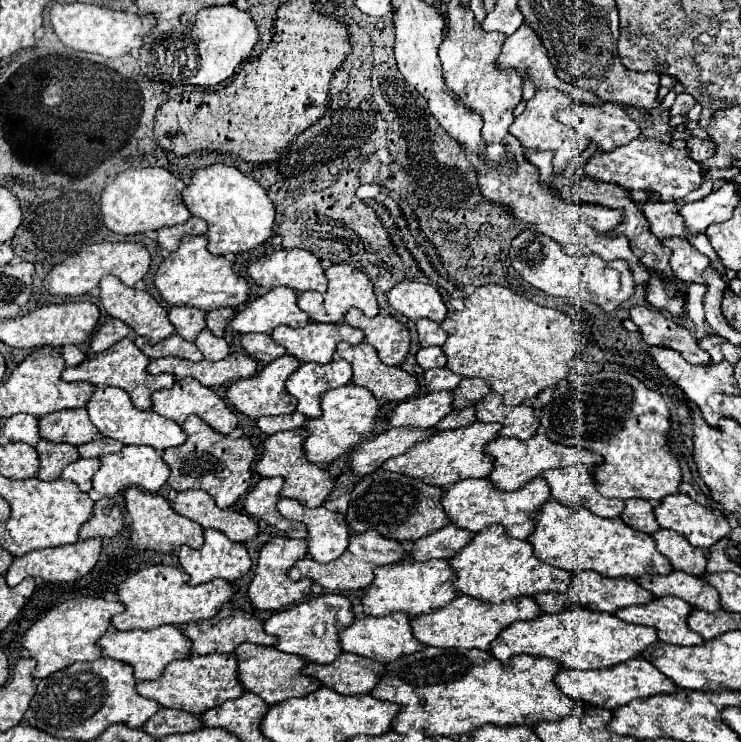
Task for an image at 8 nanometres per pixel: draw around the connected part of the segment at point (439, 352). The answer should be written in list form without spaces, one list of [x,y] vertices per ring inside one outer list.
[[[429,346],[429,348],[421,348],[419,354],[417,354],[417,364],[423,368],[423,370],[429,370],[429,368],[441,368],[447,364],[447,358],[445,358],[445,352],[441,346]]]

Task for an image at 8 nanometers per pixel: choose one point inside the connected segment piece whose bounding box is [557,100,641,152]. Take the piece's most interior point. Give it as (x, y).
(608, 126)

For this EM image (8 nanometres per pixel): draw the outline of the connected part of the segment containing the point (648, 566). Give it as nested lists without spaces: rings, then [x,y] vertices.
[[[549,500],[537,514],[537,526],[529,542],[535,548],[535,554],[549,562],[551,566],[583,572],[595,570],[607,578],[639,578],[645,574],[669,574],[673,566],[667,556],[657,550],[657,544],[651,534],[633,530],[621,518],[599,518],[583,506],[565,506],[557,500]]]

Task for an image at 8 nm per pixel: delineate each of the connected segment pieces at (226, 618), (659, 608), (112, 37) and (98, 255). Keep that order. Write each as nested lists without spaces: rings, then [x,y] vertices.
[[[221,608],[221,612],[209,620],[201,620],[201,622],[191,622],[189,626],[185,626],[183,630],[191,640],[193,640],[193,648],[191,652],[195,654],[233,654],[235,648],[243,642],[257,642],[263,646],[275,646],[277,644],[277,636],[271,636],[265,632],[263,622],[253,616],[251,612],[245,610],[237,610],[237,608]]]
[[[667,596],[667,598],[655,598],[649,604],[617,610],[615,614],[631,624],[645,624],[657,628],[659,640],[665,644],[699,646],[705,640],[697,636],[697,632],[689,630],[687,618],[691,610],[693,606],[689,606],[685,600]]]
[[[55,2],[49,10],[49,20],[65,46],[103,54],[109,58],[117,58],[131,50],[139,50],[143,46],[143,38],[157,24],[155,16],[139,16],[133,12],[119,12],[85,2]]]
[[[101,242],[101,244],[91,244],[85,246],[79,254],[67,258],[65,262],[57,264],[43,280],[45,288],[55,294],[55,296],[83,296],[87,292],[91,292],[93,288],[99,286],[103,276],[117,276],[121,278],[123,284],[127,286],[135,286],[139,280],[145,278],[145,274],[149,272],[151,266],[151,254],[147,252],[147,248],[143,244],[135,244],[135,242]]]

